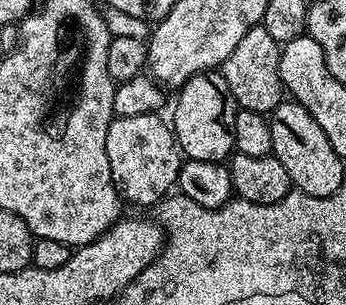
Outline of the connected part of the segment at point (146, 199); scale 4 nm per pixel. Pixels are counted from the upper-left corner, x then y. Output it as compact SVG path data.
M156 113L147 115L127 115L114 117L107 131L107 159L111 163L111 175L117 184L117 191L126 202L133 205L156 206L176 186L177 176L181 170L183 154L177 147L177 138L168 120Z

